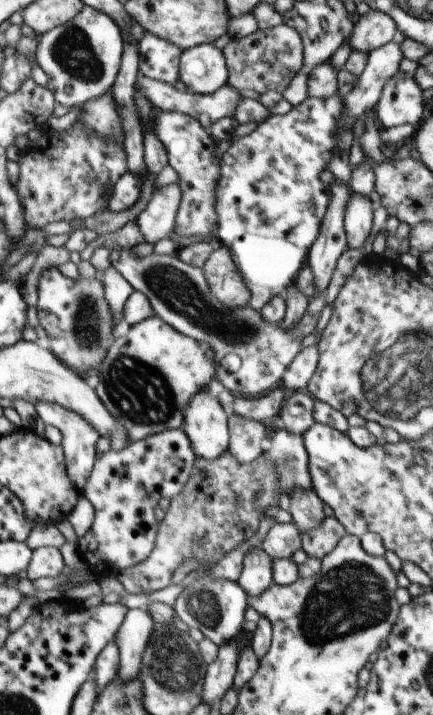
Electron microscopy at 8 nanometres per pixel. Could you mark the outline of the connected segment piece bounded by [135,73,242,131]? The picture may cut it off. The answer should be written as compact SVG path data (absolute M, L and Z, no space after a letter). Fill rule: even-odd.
M139 73L137 83L135 84L135 94L144 93L148 100L153 104L156 110L176 111L195 118L208 131L209 126L224 117L232 117L235 114L236 107L242 100L238 89L228 84L219 88L215 93L209 95L199 95L190 91L180 92L173 85L148 78Z

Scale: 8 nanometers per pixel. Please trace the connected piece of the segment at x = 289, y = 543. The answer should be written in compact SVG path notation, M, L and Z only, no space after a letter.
M274 524L260 546L272 559L290 559L301 548L301 532L295 524Z

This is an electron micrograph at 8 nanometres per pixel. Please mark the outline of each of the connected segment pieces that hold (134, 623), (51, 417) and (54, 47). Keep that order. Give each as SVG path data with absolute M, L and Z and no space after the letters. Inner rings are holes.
M130 609L117 635L113 638L120 652L117 676L129 683L141 673L141 658L153 634L154 621L148 611Z
M48 401L35 402L35 409L38 416L42 418L46 425L56 427L62 433L61 444L64 448L66 468L74 486L78 488L79 494L83 495L83 486L88 475L92 472L96 462L96 442L98 442L99 432L86 422L79 414L64 408L56 403Z
M86 5L72 20L39 38L35 57L48 76L47 86L59 104L72 108L106 95L121 70L126 42L121 27L107 13Z

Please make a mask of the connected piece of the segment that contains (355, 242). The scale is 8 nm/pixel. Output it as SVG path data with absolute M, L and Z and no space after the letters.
M353 192L345 210L344 228L348 248L362 248L372 230L372 203L365 196Z

